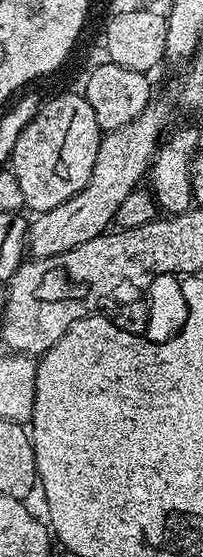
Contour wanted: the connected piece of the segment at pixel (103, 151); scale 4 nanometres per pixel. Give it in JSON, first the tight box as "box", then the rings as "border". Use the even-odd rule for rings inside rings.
{"box":[26,105,165,259],"border":[[[149,105],[130,125],[122,125],[122,129],[107,132],[98,145],[98,157],[94,161],[94,169],[90,173],[88,184],[77,195],[70,197],[70,201],[62,201],[62,205],[49,211],[41,211],[33,218],[36,220],[30,223],[26,231],[26,247],[31,258],[45,259],[61,255],[94,237],[105,234],[113,226],[118,213],[118,205],[122,205],[122,201],[126,201],[126,197],[130,197],[130,193],[135,187],[141,186],[143,179],[140,178],[143,175],[145,178],[149,174],[152,160],[156,158],[157,150],[161,146],[162,136],[165,134],[164,111],[156,106]]]}

